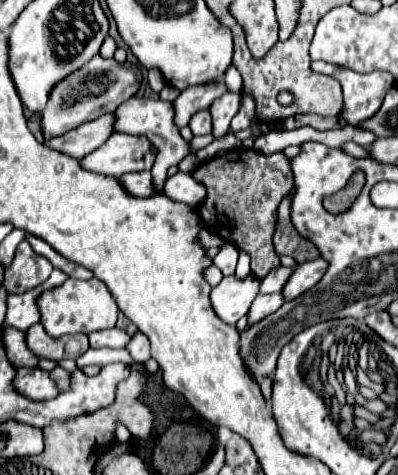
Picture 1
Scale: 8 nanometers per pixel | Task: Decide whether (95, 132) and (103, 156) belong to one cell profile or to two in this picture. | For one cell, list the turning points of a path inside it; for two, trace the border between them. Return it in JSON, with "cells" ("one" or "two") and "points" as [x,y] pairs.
{"cells":"two","points":[[80,160],[88,155],[88,153],[92,153],[92,151],[101,147],[115,132]]}

